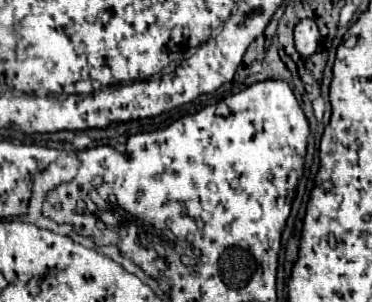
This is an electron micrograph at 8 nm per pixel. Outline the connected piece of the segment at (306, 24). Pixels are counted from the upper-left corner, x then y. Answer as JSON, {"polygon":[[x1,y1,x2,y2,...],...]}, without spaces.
{"polygon":[[301,19,295,25,295,49,307,57,311,53,315,53,319,43,319,29,317,23,313,19]]}

